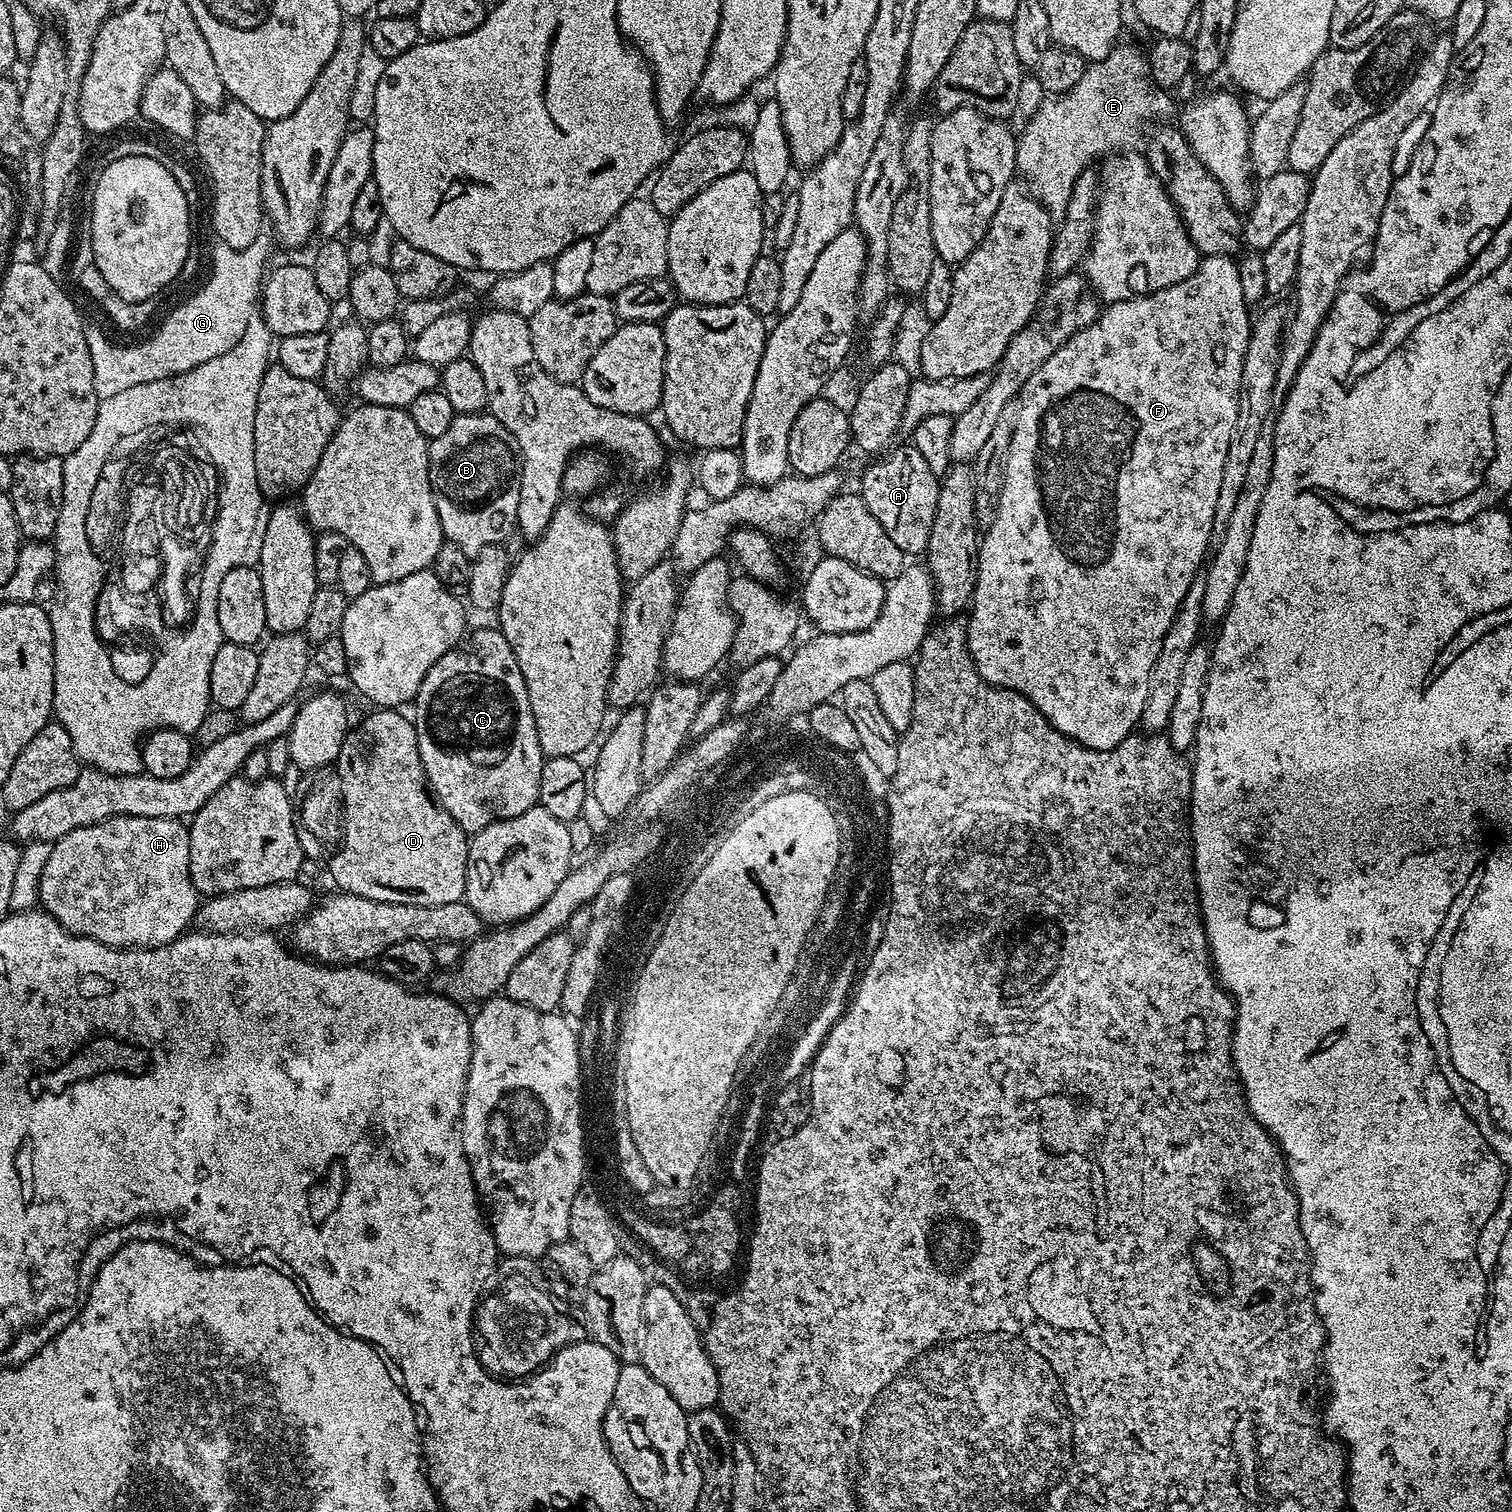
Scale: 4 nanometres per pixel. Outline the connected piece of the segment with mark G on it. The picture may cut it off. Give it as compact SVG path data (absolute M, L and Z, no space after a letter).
M262 234L245 248L216 246L212 252L212 277L185 304L178 305L161 322L160 329L137 348L119 348L104 337L102 329L85 327L90 358L94 362L94 390L100 399L130 390L130 386L142 386L142 382L158 382L158 378L194 370L194 366L202 366L210 358L222 358L226 350L234 350L246 334L246 322L257 311L262 296L264 267L268 264L267 239Z

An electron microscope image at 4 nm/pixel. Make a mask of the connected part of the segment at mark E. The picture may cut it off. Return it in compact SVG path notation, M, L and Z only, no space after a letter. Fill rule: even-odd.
M1123 44L1117 45L1112 49L1112 52L1106 56L1104 59L1093 61L1089 63L1082 74L1082 78L1078 80L1077 85L1073 86L1069 91L1064 93L1057 93L1048 97L1045 97L1045 100L1041 104L1038 112L1034 114L1033 118L1030 119L1025 128L1019 133L1017 137L1016 144L1016 167L1019 175L1024 176L1028 182L1026 183L1027 191L1029 195L1035 197L1041 205L1051 214L1054 220L1063 219L1066 212L1066 207L1069 206L1070 195L1073 194L1074 184L1076 184L1078 178L1081 174L1089 169L1092 166L1094 158L1106 154L1120 154L1126 153L1130 154L1136 151L1139 151L1146 140L1146 132L1144 136L1144 130L1146 124L1150 120L1158 118L1156 121L1164 122L1170 119L1173 119L1172 116L1176 112L1173 100L1169 97L1169 93L1166 93L1163 89L1157 87L1152 78L1152 71L1149 69L1149 64L1147 60L1147 55L1139 48L1137 45L1129 44L1130 46L1123 46Z

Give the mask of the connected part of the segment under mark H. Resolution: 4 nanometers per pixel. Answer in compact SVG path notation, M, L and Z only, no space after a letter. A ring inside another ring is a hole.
M112 816L109 820L103 820L94 826L82 826L78 830L70 830L70 834L55 841L51 847L46 866L42 869L38 904L43 911L50 913L64 929L72 932L75 936L94 938L111 948L161 948L185 935L195 921L198 893L190 878L190 834L188 833L188 824L183 819Z

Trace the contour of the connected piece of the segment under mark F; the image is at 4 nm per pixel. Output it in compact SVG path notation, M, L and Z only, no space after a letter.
M1205 256L1201 259L1200 265L1196 267L1196 272L1190 274L1190 278L1186 278L1174 286L1166 286L1157 292L1148 292L1143 295L1134 294L1129 300L1111 301L1092 325L1073 334L1062 347L1055 350L1054 354L1050 355L1050 358L1046 359L1046 362L1042 363L1042 366L1039 366L1034 374L1031 374L1029 380L1024 384L1024 388L1021 389L1018 395L1014 434L1010 438L1010 450L1004 460L1004 480L1001 482L996 517L993 524L986 528L984 532L986 534L984 536L983 533L978 544L976 588L972 592L972 603L970 611L967 613L968 620L966 619L968 649L980 677L987 684L993 684L996 688L1009 688L1022 694L1060 733L1069 736L1073 742L1094 750L1110 750L1114 746L1118 746L1118 742L1122 742L1137 731L1148 693L1150 670L1154 670L1154 662L1158 659L1158 650L1162 650L1162 638L1166 638L1166 630L1170 630L1170 622L1174 622L1174 618L1178 614L1178 606L1182 606L1182 598L1186 598L1186 590L1190 590L1190 582L1194 582L1194 578L1201 575L1202 565L1209 555L1210 545L1214 540L1212 535L1214 509L1218 507L1218 489L1222 487L1222 469L1226 466L1226 450L1230 450L1230 434L1234 434L1234 422L1238 422L1242 366L1246 358L1248 339L1252 336L1252 320L1250 315L1248 316L1250 305L1242 298L1240 265L1231 256Z

